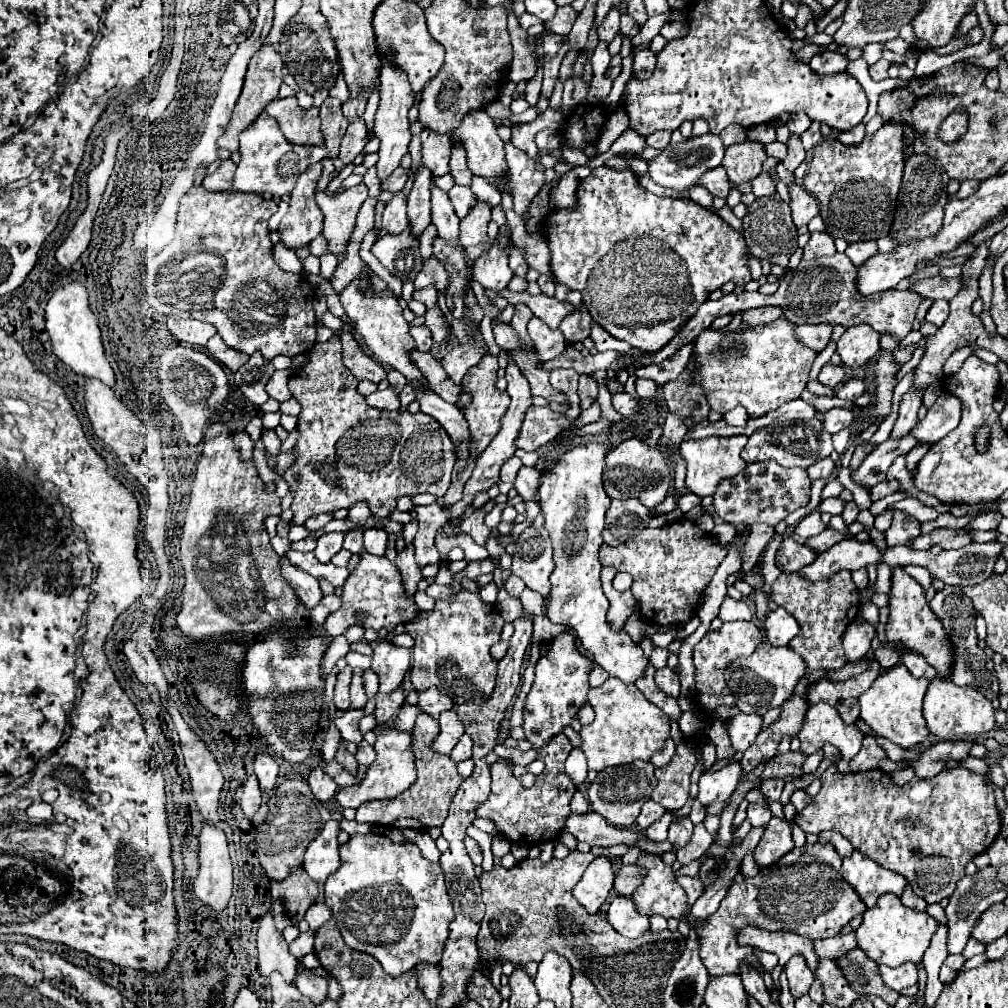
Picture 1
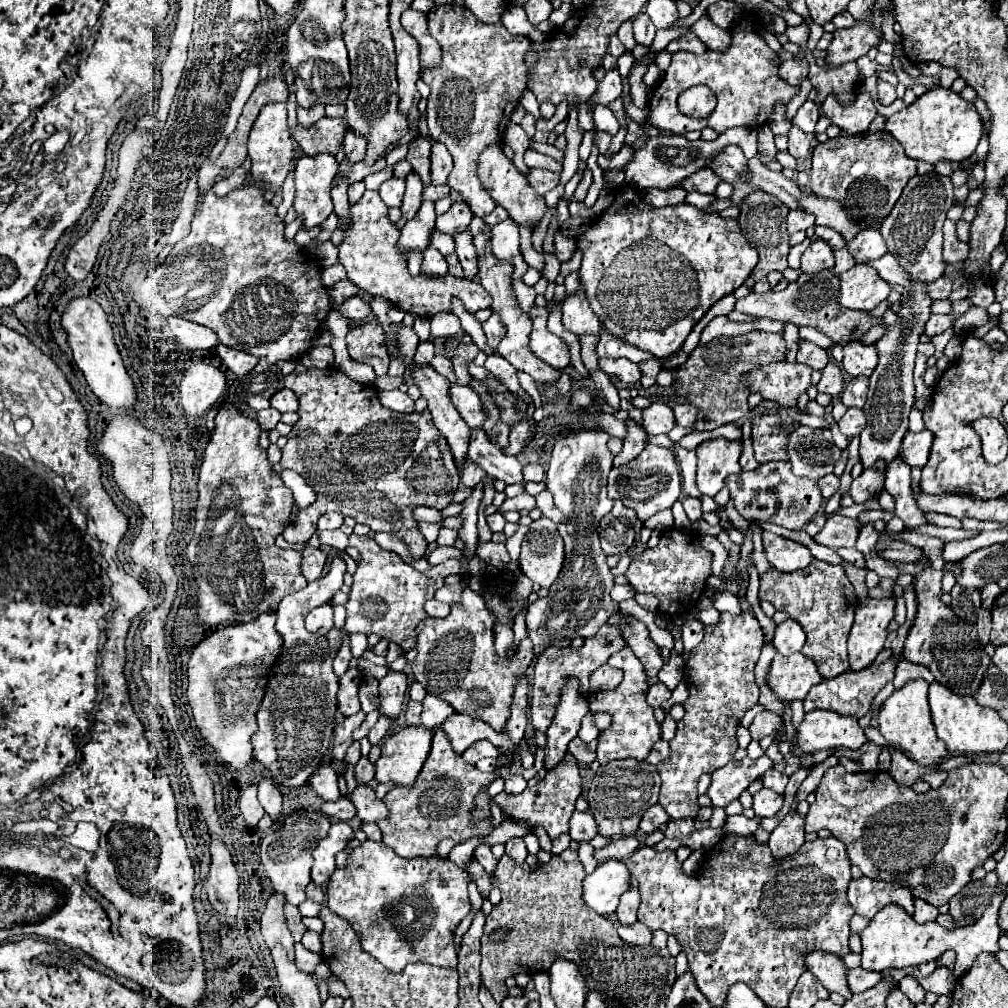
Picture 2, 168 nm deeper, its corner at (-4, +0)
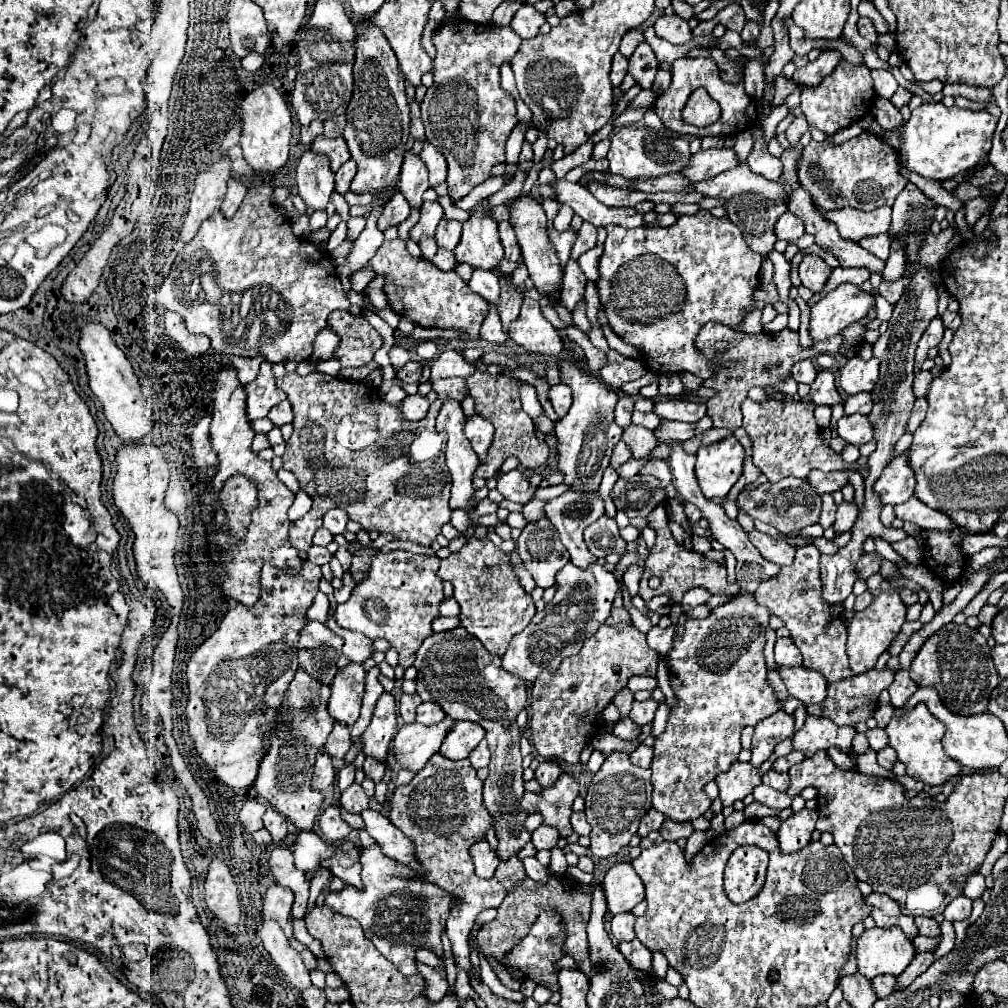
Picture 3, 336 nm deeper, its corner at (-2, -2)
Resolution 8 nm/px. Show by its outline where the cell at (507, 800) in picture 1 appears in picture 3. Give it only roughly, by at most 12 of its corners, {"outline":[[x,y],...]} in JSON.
{"outline":[[560,774],[554,786],[526,792],[520,806],[542,824],[572,834],[572,802],[578,782]]}

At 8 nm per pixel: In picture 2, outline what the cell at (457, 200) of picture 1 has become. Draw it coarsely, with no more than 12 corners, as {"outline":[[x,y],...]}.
{"outline":[[454,202],[436,230],[454,236],[472,220],[468,204]]}

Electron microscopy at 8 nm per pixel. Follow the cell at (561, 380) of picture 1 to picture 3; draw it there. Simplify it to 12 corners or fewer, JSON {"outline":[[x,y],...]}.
{"outline":[[570,387],[550,388],[550,402],[559,417],[572,404]]}

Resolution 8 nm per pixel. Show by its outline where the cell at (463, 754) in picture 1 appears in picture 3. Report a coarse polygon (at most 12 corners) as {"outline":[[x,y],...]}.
{"outline":[[488,742],[470,752],[468,760],[474,768],[484,768],[490,762]]}

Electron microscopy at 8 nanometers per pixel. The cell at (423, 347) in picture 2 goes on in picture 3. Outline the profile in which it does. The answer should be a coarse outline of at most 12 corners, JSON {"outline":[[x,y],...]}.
{"outline":[[408,362],[396,376],[404,382],[418,384],[422,376],[420,362]]}

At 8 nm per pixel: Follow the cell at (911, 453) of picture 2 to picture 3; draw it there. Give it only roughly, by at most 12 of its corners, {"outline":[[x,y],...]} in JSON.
{"outline":[[908,450],[896,456],[874,490],[882,504],[900,504],[914,494]]}

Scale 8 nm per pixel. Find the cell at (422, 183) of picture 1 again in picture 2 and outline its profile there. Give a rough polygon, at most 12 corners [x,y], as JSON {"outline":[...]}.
{"outline":[[418,134],[410,142],[406,160],[430,184],[432,140]]}

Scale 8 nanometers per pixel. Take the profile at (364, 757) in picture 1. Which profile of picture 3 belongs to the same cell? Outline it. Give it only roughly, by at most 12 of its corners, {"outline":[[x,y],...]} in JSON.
{"outline":[[352,784],[342,792],[340,804],[352,814],[368,808],[362,784]]}

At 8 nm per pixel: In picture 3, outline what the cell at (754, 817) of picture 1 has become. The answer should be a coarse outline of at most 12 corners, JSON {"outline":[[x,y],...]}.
{"outline":[[756,786],[754,800],[774,810],[790,808],[788,794]]}

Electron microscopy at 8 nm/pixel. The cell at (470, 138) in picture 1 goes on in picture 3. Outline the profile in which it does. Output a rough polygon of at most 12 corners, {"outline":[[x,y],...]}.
{"outline":[[504,202],[524,264],[542,296],[562,282],[542,204]]}

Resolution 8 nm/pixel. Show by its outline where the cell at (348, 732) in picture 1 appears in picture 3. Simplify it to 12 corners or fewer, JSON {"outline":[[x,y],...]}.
{"outline":[[342,764],[338,770],[338,788],[344,790],[354,782],[354,764]]}

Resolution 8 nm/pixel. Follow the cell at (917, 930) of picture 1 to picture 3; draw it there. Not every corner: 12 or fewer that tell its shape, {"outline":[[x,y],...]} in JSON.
{"outline":[[898,926],[864,930],[858,972],[902,974],[916,954]]}

